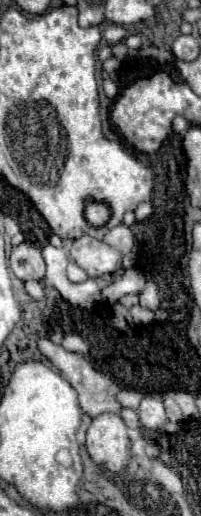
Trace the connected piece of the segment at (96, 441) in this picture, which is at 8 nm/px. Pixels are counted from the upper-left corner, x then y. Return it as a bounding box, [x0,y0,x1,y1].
[86,414,130,472]

